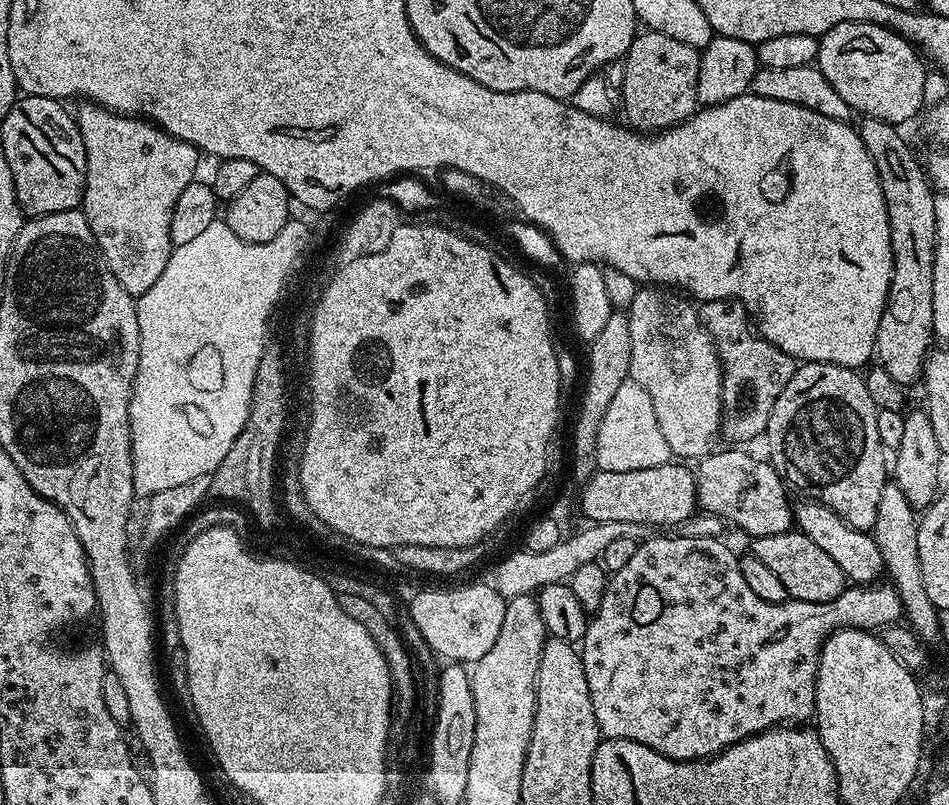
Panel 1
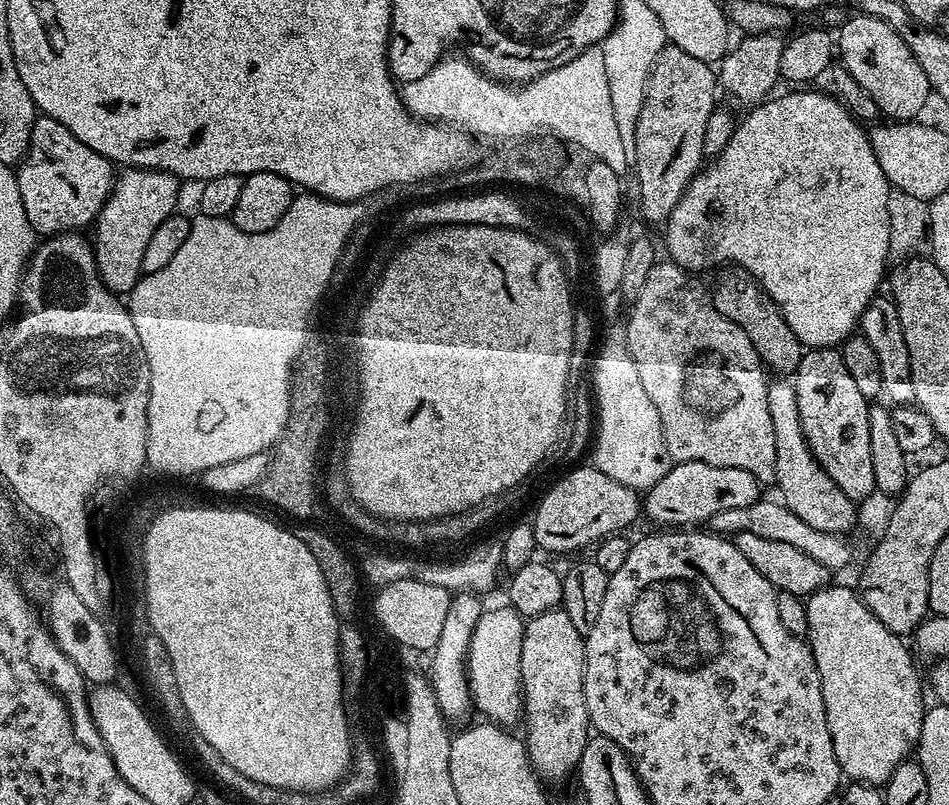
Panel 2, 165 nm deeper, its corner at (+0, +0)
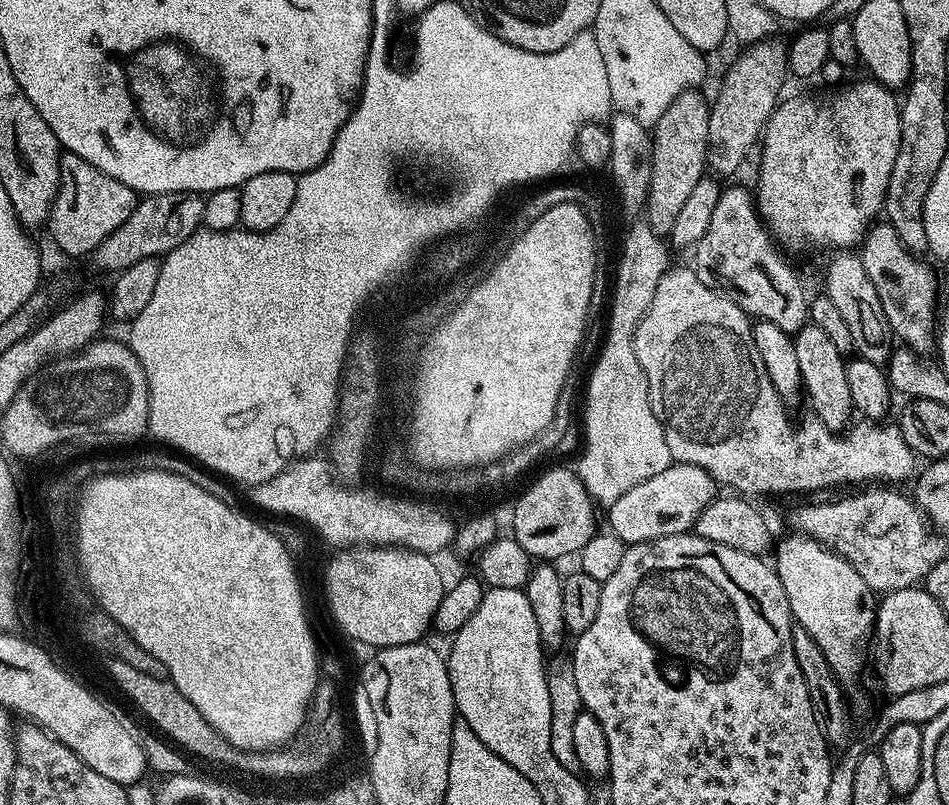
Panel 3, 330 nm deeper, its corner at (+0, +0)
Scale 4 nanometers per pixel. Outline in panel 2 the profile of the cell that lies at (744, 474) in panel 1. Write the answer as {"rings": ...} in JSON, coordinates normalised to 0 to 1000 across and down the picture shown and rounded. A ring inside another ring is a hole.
{"rings":[[[712,574],[707,584],[687,606],[682,607],[677,621],[677,636],[687,646],[697,646],[700,653],[738,653],[749,647],[750,640],[761,634],[788,631],[796,621],[802,620],[803,602],[790,589],[790,584],[778,584],[773,579],[748,579],[744,574]]]}

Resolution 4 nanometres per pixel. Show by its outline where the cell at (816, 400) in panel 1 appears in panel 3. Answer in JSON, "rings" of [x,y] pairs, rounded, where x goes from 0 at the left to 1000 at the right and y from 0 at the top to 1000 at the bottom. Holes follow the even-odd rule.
{"rings":[[[854,400],[844,412],[838,414],[837,436],[841,439],[841,460],[845,460],[849,497],[856,501],[860,511],[857,512],[859,520],[865,522],[878,539],[888,538],[899,520],[897,517],[900,517],[896,478],[891,476],[890,439],[884,437],[879,425],[875,425],[875,419]]]}

